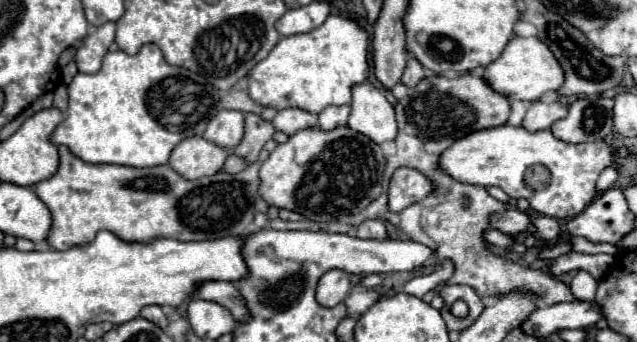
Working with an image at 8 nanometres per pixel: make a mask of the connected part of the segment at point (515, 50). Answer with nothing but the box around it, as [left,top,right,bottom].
[484,37,566,101]

